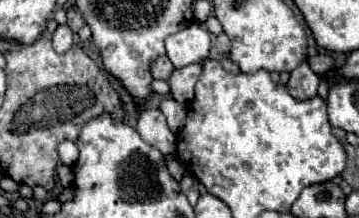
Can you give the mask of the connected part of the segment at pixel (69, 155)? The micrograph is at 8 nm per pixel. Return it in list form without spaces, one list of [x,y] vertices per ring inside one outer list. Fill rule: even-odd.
[[[62,142],[60,146],[58,146],[58,152],[60,152],[60,161],[64,162],[64,165],[72,166],[78,160],[79,151],[76,148],[76,144],[74,142]]]

